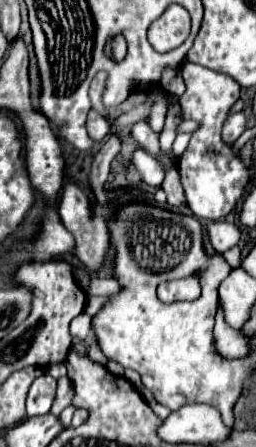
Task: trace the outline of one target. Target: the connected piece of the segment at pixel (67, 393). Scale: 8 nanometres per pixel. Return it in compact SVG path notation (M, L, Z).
M68 376L58 378L58 392L56 392L56 400L54 400L54 404L52 404L50 414L58 416L66 406L72 404L72 398L74 398L74 388L72 388L72 384L70 384L70 378L68 378Z

